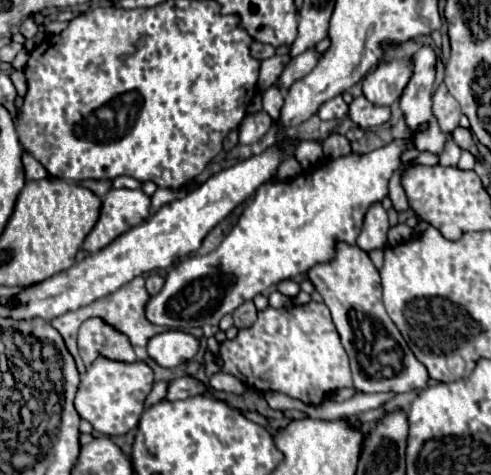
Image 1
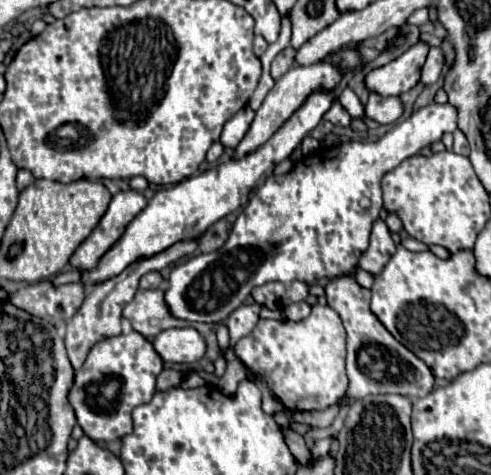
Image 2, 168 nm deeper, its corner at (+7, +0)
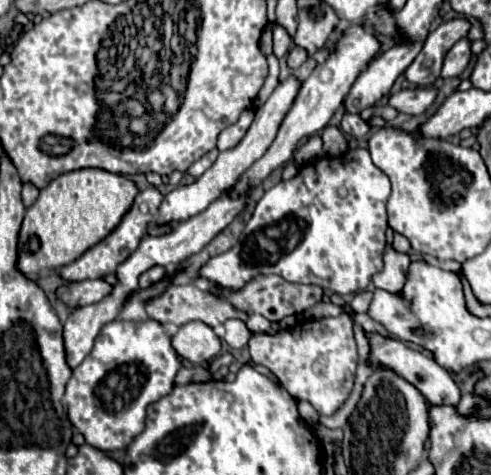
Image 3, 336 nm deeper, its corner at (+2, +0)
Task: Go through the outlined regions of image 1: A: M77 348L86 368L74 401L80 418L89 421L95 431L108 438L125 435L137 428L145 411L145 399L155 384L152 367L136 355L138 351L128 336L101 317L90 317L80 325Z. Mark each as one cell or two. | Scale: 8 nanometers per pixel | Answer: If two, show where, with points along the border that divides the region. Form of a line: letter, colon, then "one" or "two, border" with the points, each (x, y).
A: two, border (139, 358), (126, 362), (100, 355), (86, 369)

